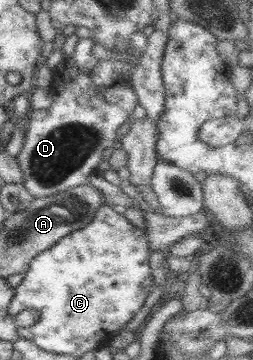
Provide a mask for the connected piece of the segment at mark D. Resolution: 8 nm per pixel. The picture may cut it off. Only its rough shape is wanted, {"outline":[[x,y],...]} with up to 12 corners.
{"outline":[[140,52],[56,61],[17,156],[34,198],[89,184],[139,104]]}

